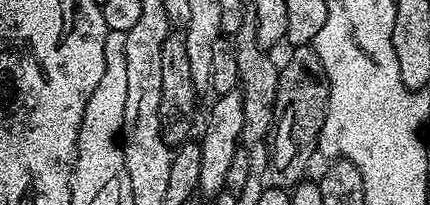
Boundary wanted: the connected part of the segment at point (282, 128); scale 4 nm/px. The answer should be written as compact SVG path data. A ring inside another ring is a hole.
M295 45L286 64L279 69L279 83L274 104L274 118L268 138L269 181L279 188L291 189L305 177L306 164L319 147L321 126L328 113L329 88L324 67L315 49L309 45Z

